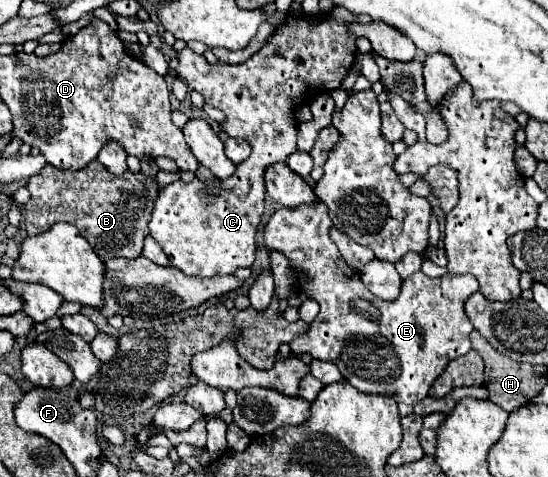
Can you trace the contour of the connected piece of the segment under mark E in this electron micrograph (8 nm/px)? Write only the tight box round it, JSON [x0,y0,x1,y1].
[264,202,478,404]

